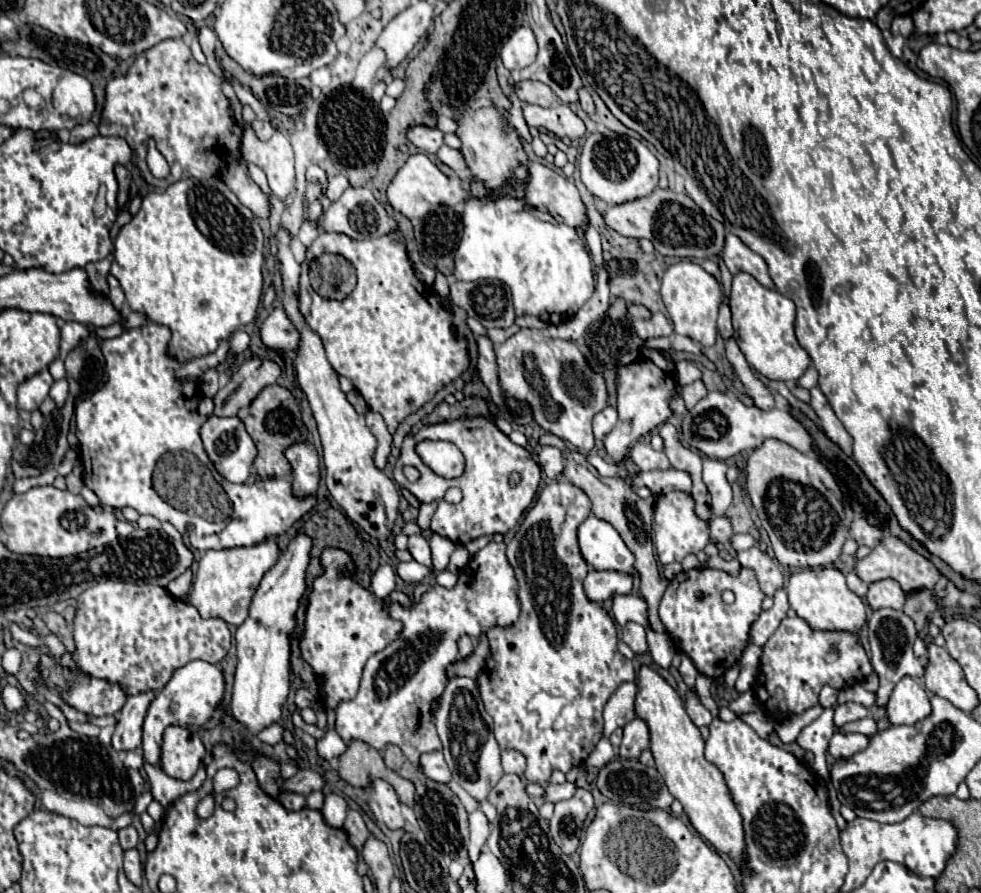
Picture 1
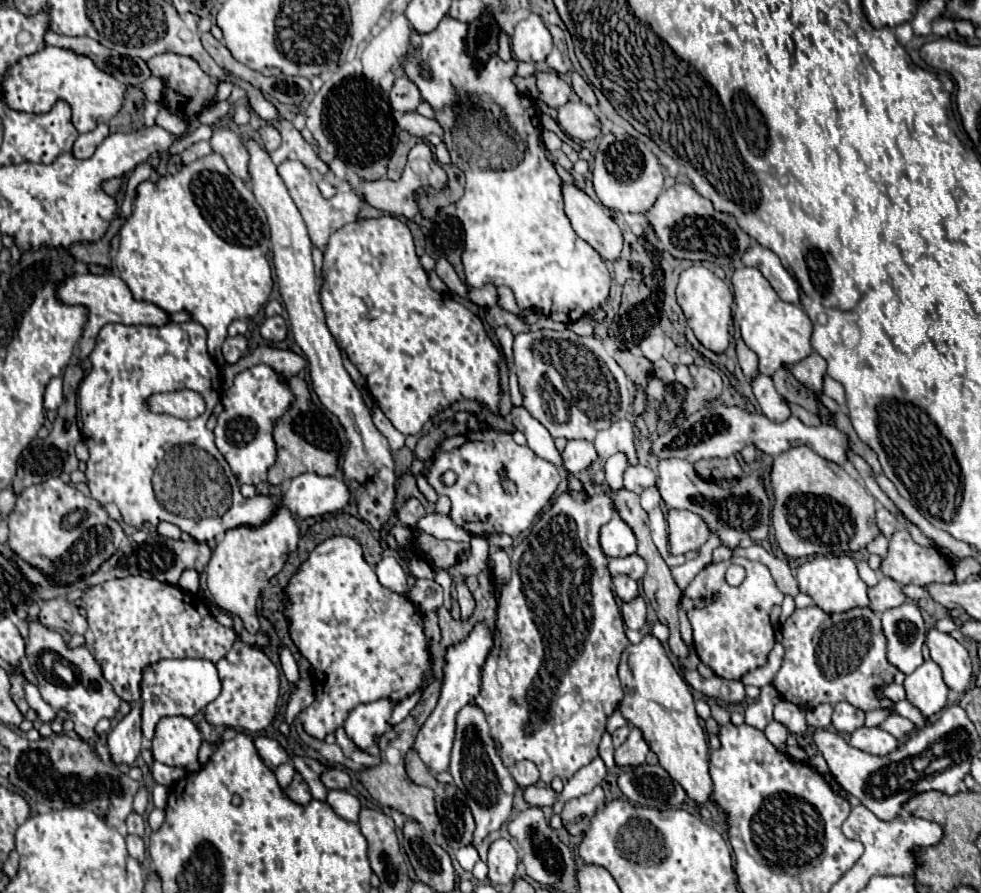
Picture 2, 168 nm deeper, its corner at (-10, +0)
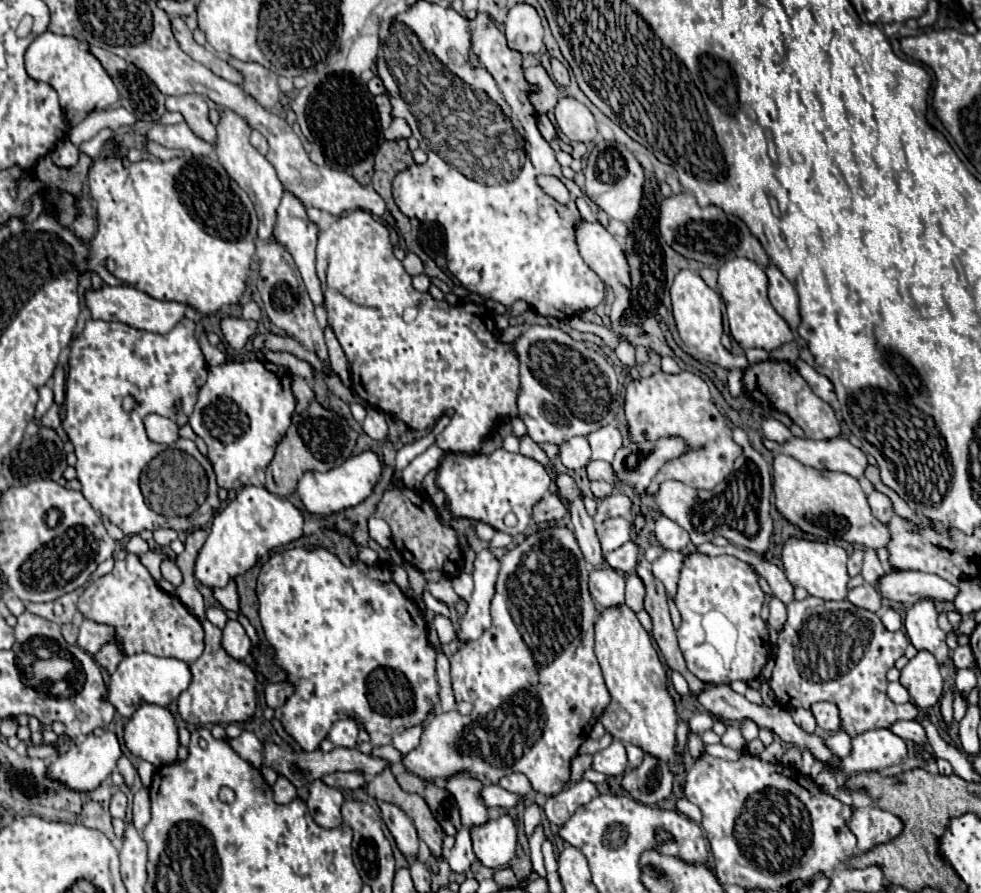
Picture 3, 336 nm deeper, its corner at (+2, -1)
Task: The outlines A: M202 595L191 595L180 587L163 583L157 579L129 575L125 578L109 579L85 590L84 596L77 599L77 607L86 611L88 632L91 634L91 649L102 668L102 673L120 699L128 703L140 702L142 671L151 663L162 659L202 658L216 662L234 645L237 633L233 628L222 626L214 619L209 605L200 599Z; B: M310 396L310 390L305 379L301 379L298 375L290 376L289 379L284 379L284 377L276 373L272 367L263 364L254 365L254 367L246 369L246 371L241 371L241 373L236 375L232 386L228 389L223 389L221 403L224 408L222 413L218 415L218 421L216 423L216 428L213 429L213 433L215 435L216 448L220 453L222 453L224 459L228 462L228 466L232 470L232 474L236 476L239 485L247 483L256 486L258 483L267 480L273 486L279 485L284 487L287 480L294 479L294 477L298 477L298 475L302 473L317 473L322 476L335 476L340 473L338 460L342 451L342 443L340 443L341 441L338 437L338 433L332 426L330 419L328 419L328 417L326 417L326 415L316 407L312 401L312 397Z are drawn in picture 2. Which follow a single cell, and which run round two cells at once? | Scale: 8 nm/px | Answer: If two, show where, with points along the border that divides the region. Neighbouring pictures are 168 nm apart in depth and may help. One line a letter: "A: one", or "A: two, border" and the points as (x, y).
A: one
B: two, border (287, 379), (294, 400), (273, 426), (276, 458), (266, 472), (267, 479)

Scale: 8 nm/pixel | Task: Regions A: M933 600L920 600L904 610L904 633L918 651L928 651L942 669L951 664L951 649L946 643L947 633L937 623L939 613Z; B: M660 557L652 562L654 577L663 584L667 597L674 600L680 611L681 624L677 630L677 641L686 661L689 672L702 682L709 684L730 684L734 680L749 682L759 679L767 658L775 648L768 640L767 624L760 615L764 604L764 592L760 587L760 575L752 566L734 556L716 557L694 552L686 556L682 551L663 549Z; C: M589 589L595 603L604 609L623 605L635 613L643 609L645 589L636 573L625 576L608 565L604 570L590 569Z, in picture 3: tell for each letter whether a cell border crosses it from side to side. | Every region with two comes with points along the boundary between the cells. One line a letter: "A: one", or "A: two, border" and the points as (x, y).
A: one
B: two, border (687, 556), (683, 560), (679, 571), (674, 596), (675, 600)
C: two, border (626, 576), (624, 578), (625, 604)

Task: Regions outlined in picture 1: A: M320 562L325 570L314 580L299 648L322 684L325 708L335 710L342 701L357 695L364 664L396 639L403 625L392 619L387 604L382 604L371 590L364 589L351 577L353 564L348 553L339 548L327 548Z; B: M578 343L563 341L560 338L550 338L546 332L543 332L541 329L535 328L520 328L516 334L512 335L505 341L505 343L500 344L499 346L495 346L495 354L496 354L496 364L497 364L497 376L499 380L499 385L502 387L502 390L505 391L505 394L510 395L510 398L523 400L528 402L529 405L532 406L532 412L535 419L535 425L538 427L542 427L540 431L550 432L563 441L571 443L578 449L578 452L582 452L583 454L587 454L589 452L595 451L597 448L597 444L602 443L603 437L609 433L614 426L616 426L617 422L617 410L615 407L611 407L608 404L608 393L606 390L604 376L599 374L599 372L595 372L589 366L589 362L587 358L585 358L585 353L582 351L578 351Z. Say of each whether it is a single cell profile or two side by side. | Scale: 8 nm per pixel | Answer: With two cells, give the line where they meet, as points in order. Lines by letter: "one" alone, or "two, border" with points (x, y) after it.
A: one
B: two, border (608, 404), (591, 419), (592, 432), (596, 444)

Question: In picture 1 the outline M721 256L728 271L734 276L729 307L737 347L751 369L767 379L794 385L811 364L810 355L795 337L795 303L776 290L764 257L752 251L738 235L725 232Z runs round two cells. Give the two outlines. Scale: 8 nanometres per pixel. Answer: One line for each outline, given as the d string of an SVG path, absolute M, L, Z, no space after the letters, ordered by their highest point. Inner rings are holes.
M725 232L721 256L731 275L749 273L764 287L775 288L764 257L752 251L744 241L741 241L738 235Z
M738 273L733 278L729 307L737 347L751 369L767 379L794 385L811 364L810 355L795 337L795 303L776 288L764 287L749 273Z

